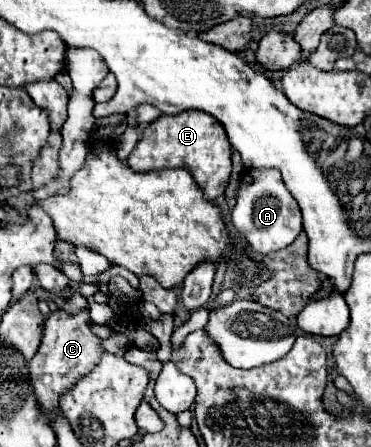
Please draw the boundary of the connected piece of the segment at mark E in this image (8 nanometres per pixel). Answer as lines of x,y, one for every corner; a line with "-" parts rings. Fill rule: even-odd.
186,110
176,116
160,116
142,130
136,148
128,156
128,166
134,172
152,172
164,168
186,168
194,176
196,184
204,190
208,200
216,200
224,194
228,176
232,170
232,148
222,124
206,112

